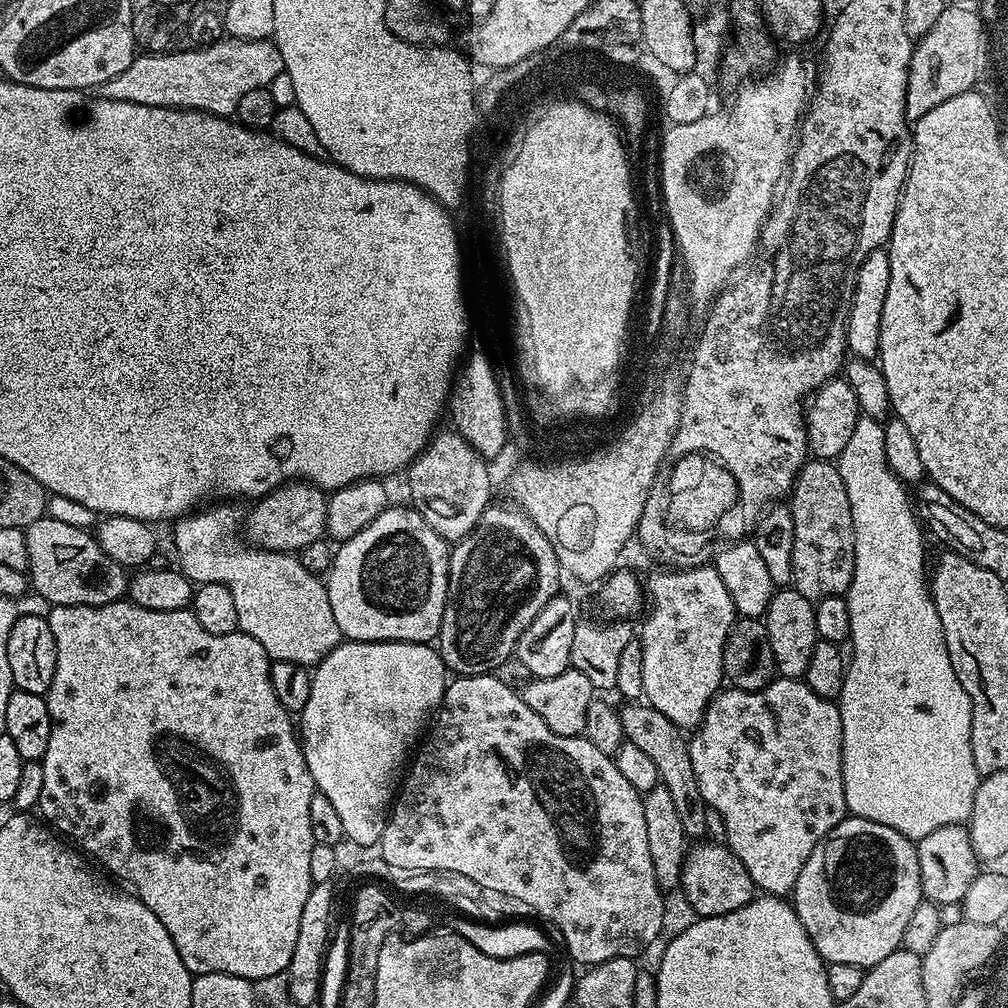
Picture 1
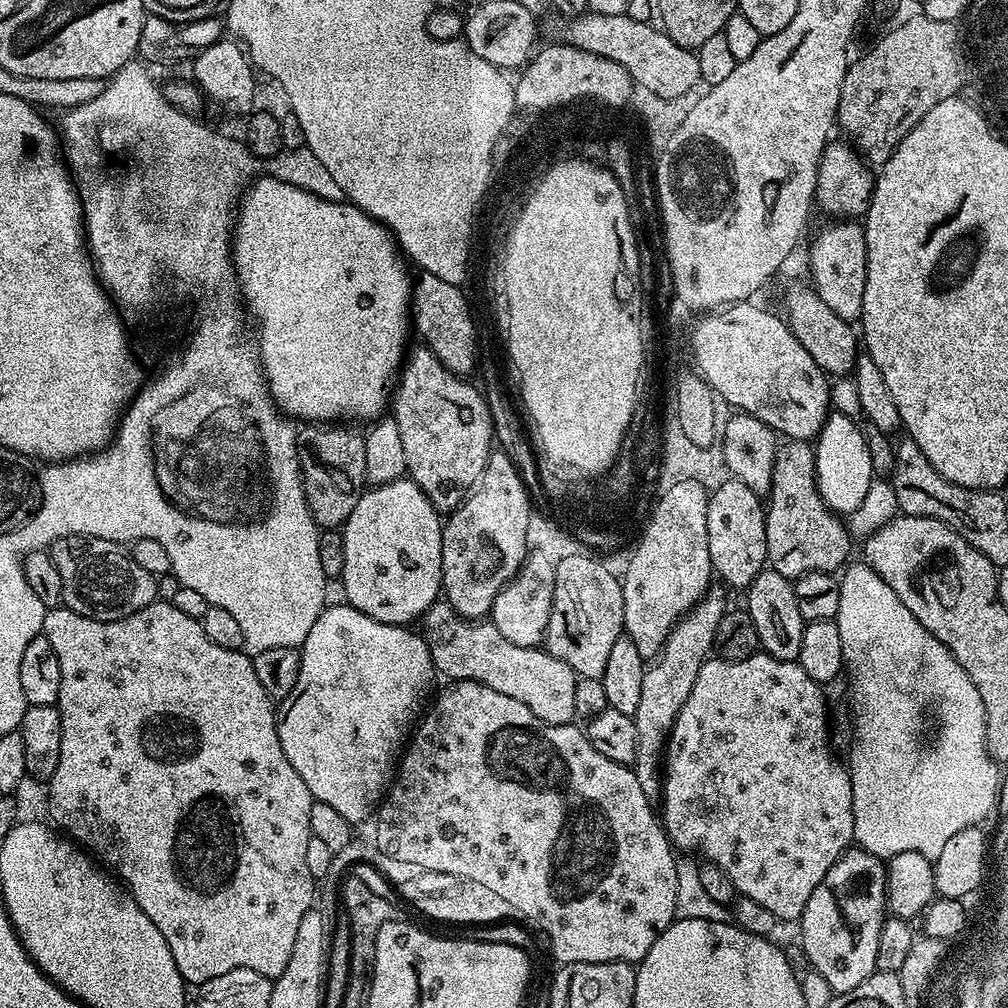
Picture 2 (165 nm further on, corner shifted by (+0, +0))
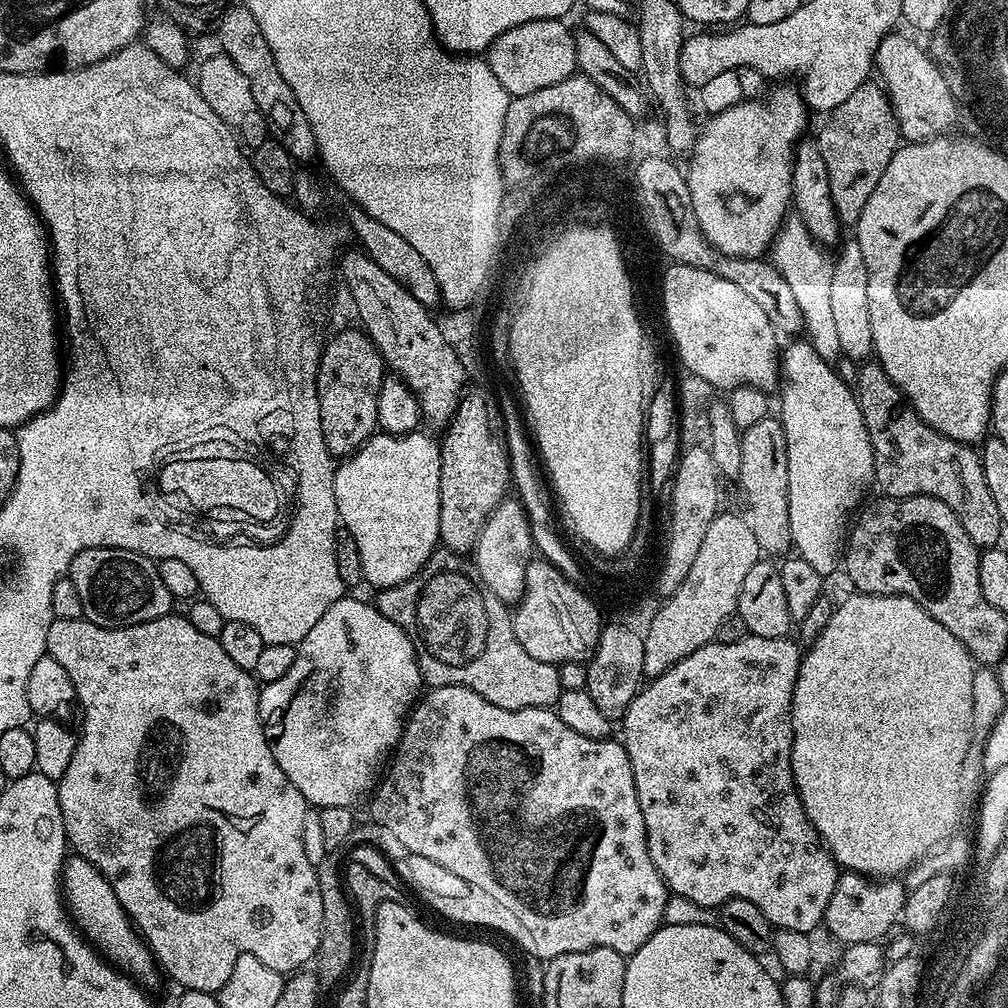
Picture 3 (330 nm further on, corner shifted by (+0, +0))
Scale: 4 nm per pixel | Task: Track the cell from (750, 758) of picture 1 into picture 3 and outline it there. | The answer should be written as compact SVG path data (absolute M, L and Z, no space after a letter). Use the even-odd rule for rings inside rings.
M749 634L738 642L713 642L702 646L694 650L694 654L682 658L682 662L670 666L670 670L661 676L649 679L636 693L622 717L622 743L630 758L638 806L642 806L642 822L646 826L650 858L668 885L669 893L690 898L690 902L698 902L698 906L713 910L719 909L730 899L746 899L766 916L772 926L812 934L817 931L816 927L821 927L826 906L834 894L838 865L814 830L800 796L796 793L796 783L792 777L792 695L801 659L801 645L792 638L758 638Z

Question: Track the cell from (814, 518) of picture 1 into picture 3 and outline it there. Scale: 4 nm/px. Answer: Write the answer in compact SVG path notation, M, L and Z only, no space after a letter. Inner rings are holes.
M769 414L766 418L754 422L754 426L740 432L740 445L742 446L742 470L738 483L744 491L744 504L748 507L746 519L750 526L750 534L754 534L761 553L769 557L780 555L783 557L792 543L788 517L790 474L786 466L784 427L780 425L775 415Z

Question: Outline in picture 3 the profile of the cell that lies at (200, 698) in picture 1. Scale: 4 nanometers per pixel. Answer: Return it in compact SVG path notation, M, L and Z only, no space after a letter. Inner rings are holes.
M169 614L125 628L103 628L85 620L53 619L46 634L47 655L54 658L70 674L74 682L76 704L84 711L84 729L79 729L74 758L66 766L66 774L58 781L58 806L62 806L62 822L68 835L71 851L86 858L110 882L118 902L136 925L143 941L152 951L155 963L168 971L168 976L184 990L219 993L220 987L230 978L234 962L242 954L251 954L285 974L295 974L311 965L319 950L322 936L322 895L318 888L316 865L306 858L302 847L302 822L310 805L304 796L282 774L282 766L270 750L270 742L264 733L264 723L260 721L260 688L251 671L243 669L223 650L217 637L201 634L190 626L187 615Z

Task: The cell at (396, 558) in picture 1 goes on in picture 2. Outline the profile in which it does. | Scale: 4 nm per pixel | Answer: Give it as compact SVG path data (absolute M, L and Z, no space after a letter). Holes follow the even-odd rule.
M401 478L390 482L389 484L377 484L369 487L358 498L358 506L354 506L354 510L350 514L350 518L342 526L344 534L344 545L346 546L346 566L344 567L344 575L342 577L342 585L344 584L343 599L352 608L362 610L362 614L366 614L370 618L374 618L383 624L398 624L401 626L411 625L411 620L419 621L423 617L424 611L430 605L437 603L438 597L442 592L440 579L442 578L442 527L441 513L437 512L436 507L430 502L430 498L426 498L426 494L417 486L411 478Z

